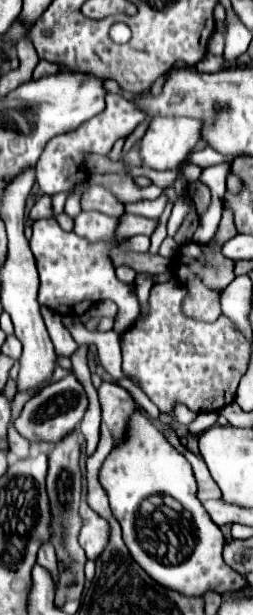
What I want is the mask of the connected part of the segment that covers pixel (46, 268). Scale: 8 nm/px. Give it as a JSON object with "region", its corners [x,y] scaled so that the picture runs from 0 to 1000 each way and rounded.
{"region":[[[486,346],[478,359],[455,372],[455,385],[439,392],[344,392],[296,379],[265,379],[233,369],[217,353],[146,356],[130,363],[130,415],[146,421],[154,437],[154,493],[194,502],[241,502],[249,515],[320,515],[399,486],[439,486],[462,493],[470,509],[455,532],[486,541],[549,512],[549,486],[534,476],[526,460],[486,460],[455,447],[455,434],[439,424],[431,408],[462,402],[478,389],[510,389],[534,379],[605,379],[621,359],[549,353],[526,346]]]}

